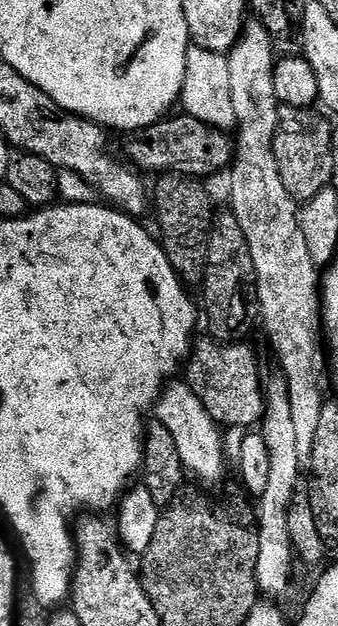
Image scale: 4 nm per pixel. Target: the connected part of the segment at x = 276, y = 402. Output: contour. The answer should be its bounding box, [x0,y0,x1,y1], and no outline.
[255,376,301,600]

